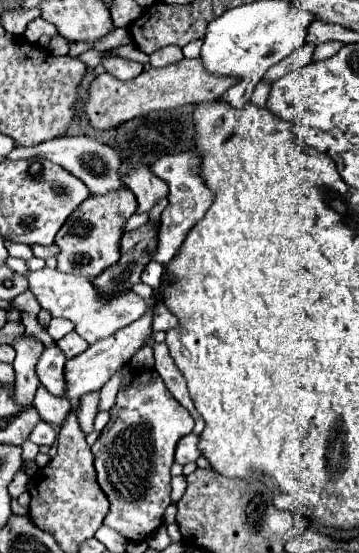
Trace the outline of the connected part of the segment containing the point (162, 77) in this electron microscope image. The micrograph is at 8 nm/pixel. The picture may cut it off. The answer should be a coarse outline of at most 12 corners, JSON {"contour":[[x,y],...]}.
{"contour":[[198,58],[134,80],[94,78],[82,114],[110,130],[154,110],[218,100],[234,82]]}

